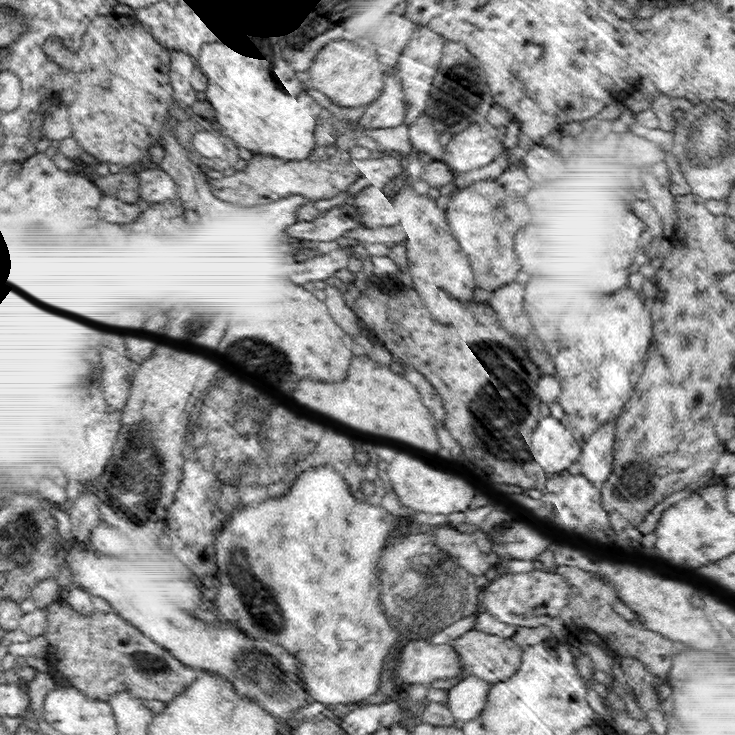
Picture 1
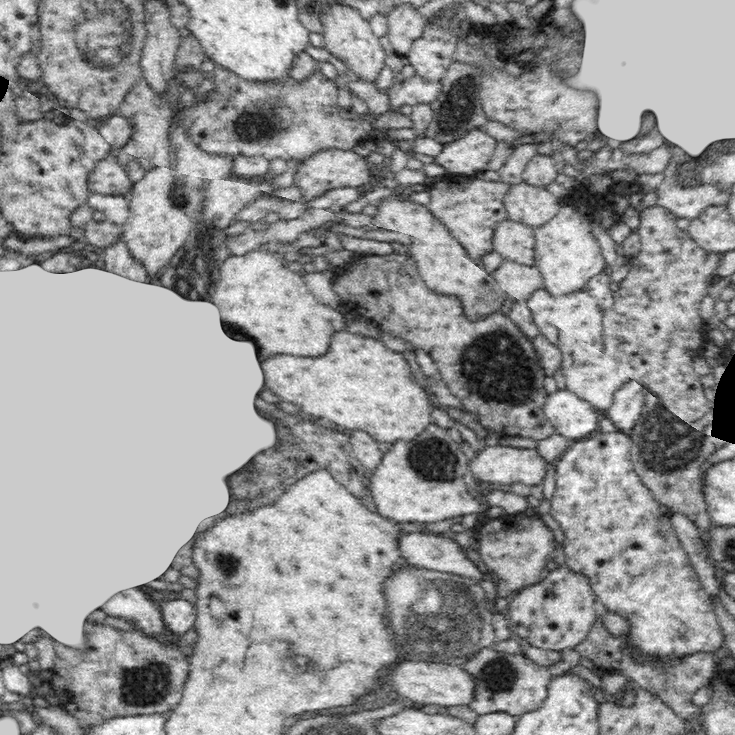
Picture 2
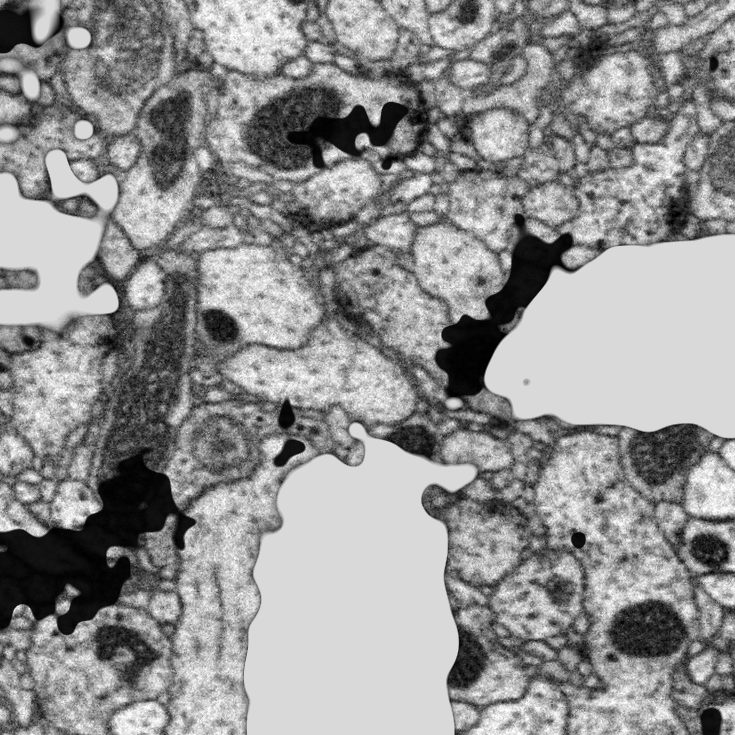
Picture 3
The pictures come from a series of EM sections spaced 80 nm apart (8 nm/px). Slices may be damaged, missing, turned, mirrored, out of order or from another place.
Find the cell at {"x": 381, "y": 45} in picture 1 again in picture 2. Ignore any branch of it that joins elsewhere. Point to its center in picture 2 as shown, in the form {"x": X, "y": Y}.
{"x": 407, "y": 22}

